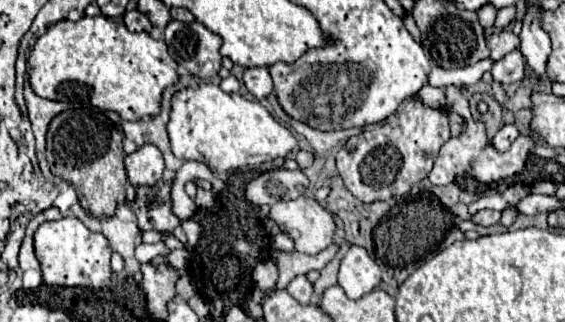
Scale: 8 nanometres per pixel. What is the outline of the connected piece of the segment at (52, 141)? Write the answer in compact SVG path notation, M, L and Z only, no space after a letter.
M68 109L52 121L48 129L50 171L68 181L82 203L94 217L114 215L118 203L124 199L128 175L124 169L122 131L98 109Z

